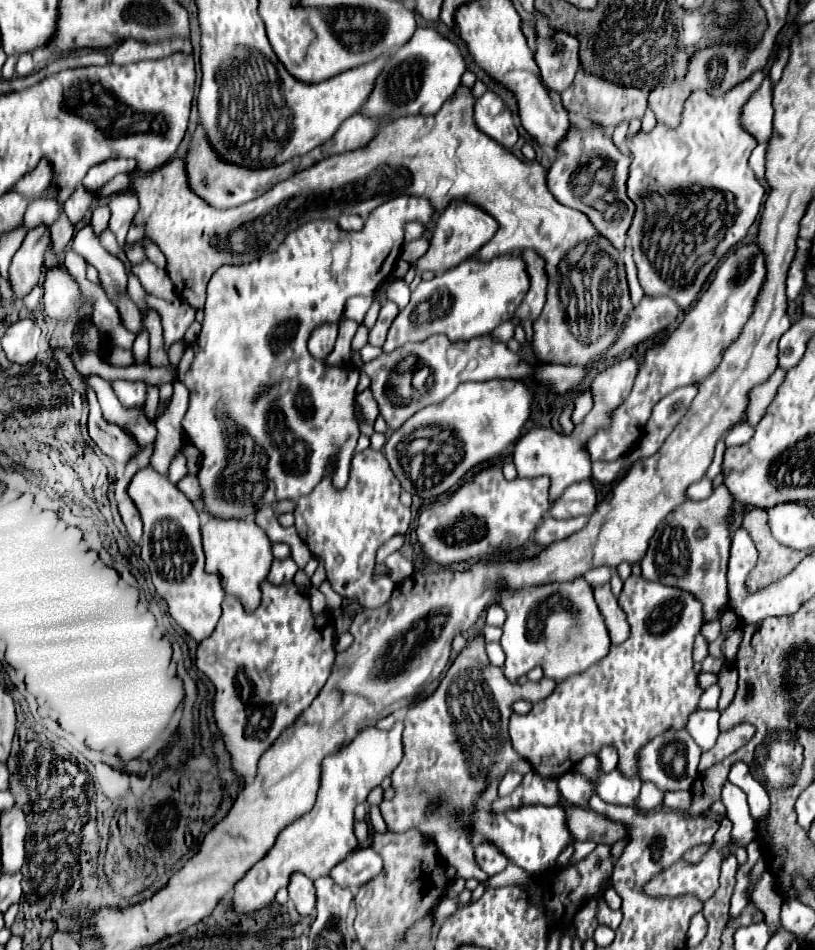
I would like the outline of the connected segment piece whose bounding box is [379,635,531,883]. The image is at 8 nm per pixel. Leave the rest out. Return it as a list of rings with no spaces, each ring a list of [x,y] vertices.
[[[483,635],[469,641],[461,655],[453,661],[449,671],[445,673],[437,691],[427,697],[423,703],[417,703],[409,709],[405,717],[405,731],[403,731],[403,759],[395,767],[391,779],[395,797],[391,801],[383,801],[379,805],[383,819],[387,821],[387,829],[391,833],[403,833],[407,829],[419,829],[421,833],[431,833],[437,841],[439,853],[443,861],[457,869],[457,875],[463,879],[475,877],[477,881],[487,881],[485,875],[473,855],[473,823],[471,813],[475,811],[475,803],[479,801],[481,793],[497,779],[503,779],[509,771],[517,771],[521,775],[531,771],[531,765],[513,749],[509,739],[509,717],[513,713],[513,703],[519,699],[527,699],[527,689],[519,683],[511,683],[505,679],[499,667],[491,667],[485,655]]]

